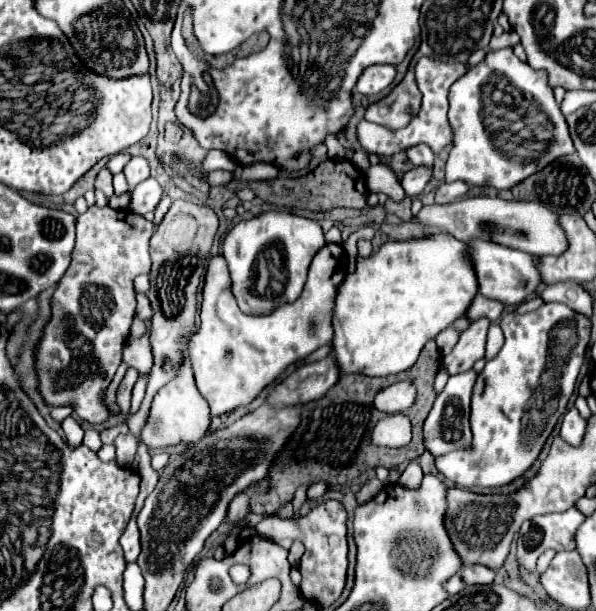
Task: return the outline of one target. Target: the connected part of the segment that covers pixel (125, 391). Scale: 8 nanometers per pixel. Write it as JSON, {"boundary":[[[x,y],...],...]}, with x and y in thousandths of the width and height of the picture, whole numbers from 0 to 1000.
{"boundary":[[[216,602],[213,612],[210,612],[210,619],[206,619],[206,625],[203,625],[203,632],[200,632],[200,638],[196,638],[196,661],[200,661],[203,671],[216,671],[220,638],[223,638],[230,619],[233,619],[230,606],[227,606],[227,602]]]}

